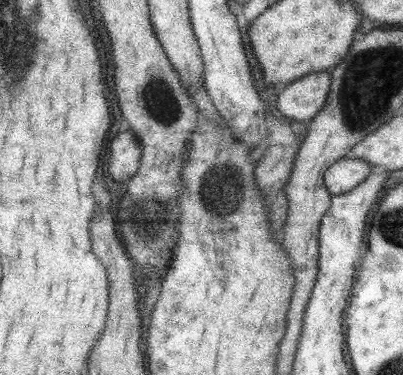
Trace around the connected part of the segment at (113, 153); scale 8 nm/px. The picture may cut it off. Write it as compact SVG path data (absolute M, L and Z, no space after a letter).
M131 130L118 132L109 144L107 171L115 182L128 182L139 169L139 158L142 149Z

